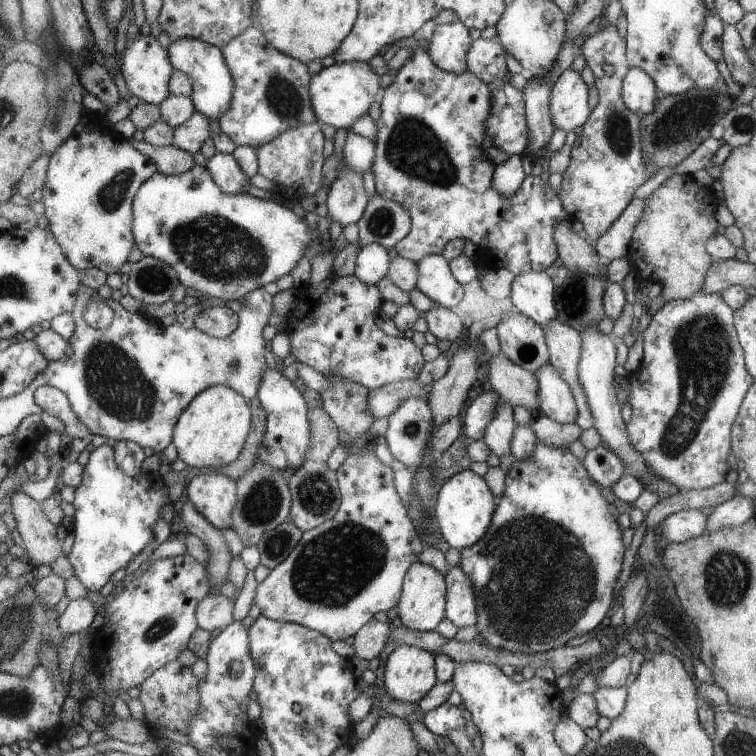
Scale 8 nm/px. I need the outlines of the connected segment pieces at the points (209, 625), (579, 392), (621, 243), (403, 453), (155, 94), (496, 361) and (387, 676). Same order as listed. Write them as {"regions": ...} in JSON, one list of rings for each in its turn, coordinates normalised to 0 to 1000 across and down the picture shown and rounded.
{"regions":[[[[276,786],[266,791],[259,804],[261,829],[283,836],[286,832],[298,831],[308,821],[308,796],[295,787]]],[[[734,422],[717,434],[718,447],[726,468],[726,481],[737,489],[737,495],[750,505],[762,534],[763,553],[761,560],[771,567],[784,565],[787,556],[776,537],[774,521],[763,500],[763,480],[769,466],[769,444],[754,431]]],[[[837,262],[804,304],[784,320],[784,331],[796,344],[808,345],[813,341],[829,340],[840,294],[851,283],[853,270],[856,263]]],[[[536,526],[512,552],[508,574],[513,595],[525,611],[546,623],[557,614],[557,601],[569,589],[570,542],[557,526]]],[[[181,44],[176,53],[167,56],[157,85],[160,85],[160,101],[171,122],[189,136],[210,140],[212,135],[224,127],[222,106],[230,90],[224,82],[222,69],[216,66],[202,48]]],[[[661,466],[649,474],[643,470],[642,474],[647,478],[647,505],[660,528],[677,538],[692,537],[709,552],[713,548],[714,529],[710,503],[705,493],[681,484]]],[[[528,853],[505,868],[507,910],[517,925],[556,927],[577,906],[575,868],[567,861]]]]}

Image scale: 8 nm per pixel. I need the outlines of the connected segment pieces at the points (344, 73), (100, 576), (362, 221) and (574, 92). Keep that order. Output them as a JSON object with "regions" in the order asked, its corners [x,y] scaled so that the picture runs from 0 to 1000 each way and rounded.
{"regions":[[[[478,81],[440,83],[434,90],[425,89],[417,101],[409,102],[409,130],[419,160],[454,172],[462,172],[472,156],[485,151],[491,136],[507,120],[501,112],[501,101],[491,94],[484,82]]],[[[135,587],[118,599],[115,612],[110,616],[108,634],[99,647],[95,669],[97,718],[91,733],[86,734],[99,761],[118,782],[130,782],[155,751],[165,751],[165,746],[200,714],[200,693],[205,693],[210,672],[226,665],[218,646],[210,638],[210,630],[202,632],[205,651],[192,651],[192,624],[173,632],[153,615],[152,597],[147,590]]],[[[493,257],[471,294],[474,302],[472,321],[479,327],[488,321],[499,321],[512,329],[544,302],[544,288],[538,278],[526,276],[516,263]]],[[[746,91],[728,120],[726,148],[734,172],[765,173],[776,160],[776,114],[769,101],[755,91]]]]}

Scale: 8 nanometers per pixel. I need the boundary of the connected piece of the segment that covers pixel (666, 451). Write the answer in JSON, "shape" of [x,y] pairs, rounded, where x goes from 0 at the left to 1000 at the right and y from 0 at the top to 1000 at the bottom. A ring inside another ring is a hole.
{"shape":[[[921,386],[915,393],[903,396],[885,397],[872,407],[866,415],[862,415],[861,425],[856,429],[853,437],[848,439],[851,470],[847,481],[840,491],[829,497],[832,508],[831,529],[835,540],[835,550],[827,560],[827,571],[832,585],[837,587],[837,595],[848,601],[853,616],[872,632],[888,638],[893,646],[906,648],[927,648],[942,644],[943,640],[951,640],[960,630],[962,611],[959,603],[964,598],[964,566],[968,566],[970,557],[983,534],[985,520],[995,509],[995,496],[984,479],[984,464],[980,463],[978,448],[974,443],[974,434],[970,431],[970,410],[959,402],[956,394],[948,388]]]}

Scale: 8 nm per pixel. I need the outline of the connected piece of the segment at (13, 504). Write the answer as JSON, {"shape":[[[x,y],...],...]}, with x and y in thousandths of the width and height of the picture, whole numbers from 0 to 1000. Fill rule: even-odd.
{"shape":[[[20,649],[13,659],[11,672],[20,688],[25,712],[28,712],[33,741],[42,750],[54,746],[65,749],[73,738],[85,735],[82,716],[73,708],[74,696],[57,680],[54,664],[46,664],[30,651]]]}

